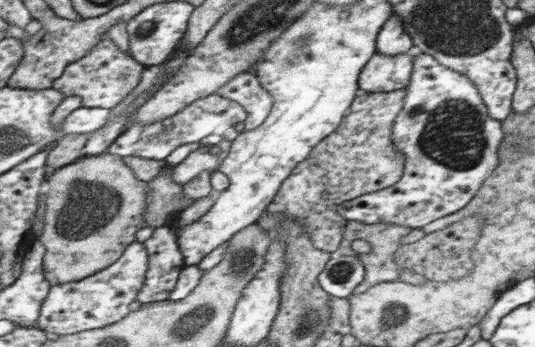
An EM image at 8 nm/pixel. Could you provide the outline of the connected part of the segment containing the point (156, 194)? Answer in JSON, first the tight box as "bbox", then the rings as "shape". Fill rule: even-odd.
{"bbox":[38,153,190,287],"shape":[[[106,153],[106,155],[100,155],[100,157],[88,157],[88,155],[84,155],[84,159],[80,159],[78,163],[72,163],[72,165],[68,165],[68,167],[62,167],[62,169],[54,171],[54,175],[48,179],[50,191],[48,191],[48,195],[46,195],[46,225],[44,225],[42,235],[40,235],[40,239],[38,239],[38,241],[44,243],[46,249],[48,249],[48,251],[46,251],[46,259],[44,259],[46,281],[50,281],[50,285],[54,287],[54,285],[62,285],[62,283],[78,283],[78,281],[82,281],[82,279],[88,279],[88,277],[92,277],[92,275],[98,275],[100,271],[112,267],[114,263],[118,263],[118,261],[124,257],[126,247],[132,245],[132,243],[136,243],[134,233],[136,233],[138,229],[144,229],[144,227],[160,229],[160,227],[164,227],[166,217],[178,217],[178,215],[180,215],[180,209],[184,209],[186,203],[190,203],[190,201],[184,201],[184,197],[182,197],[182,193],[180,193],[182,187],[172,183],[172,179],[170,179],[172,169],[174,169],[172,165],[164,163],[164,167],[160,167],[160,173],[158,173],[150,183],[144,183],[144,181],[138,181],[138,179],[132,175],[132,171],[124,165],[124,159],[122,159],[120,155],[110,155],[110,153]]]}

